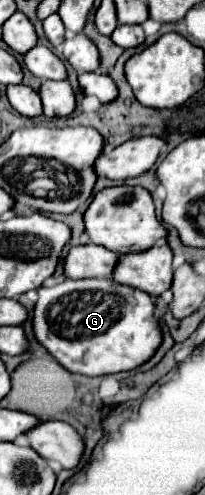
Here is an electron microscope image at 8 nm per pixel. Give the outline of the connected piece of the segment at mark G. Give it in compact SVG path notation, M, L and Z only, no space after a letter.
M112 278L64 280L54 288L40 288L34 308L34 334L38 342L70 372L84 376L106 376L128 372L148 362L162 344L162 328L154 320L154 300L142 290L114 282Z

